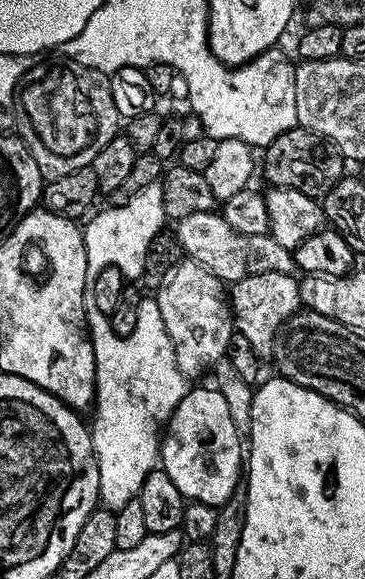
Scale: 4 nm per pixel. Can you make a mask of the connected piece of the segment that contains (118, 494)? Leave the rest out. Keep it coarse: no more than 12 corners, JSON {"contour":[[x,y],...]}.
{"contour":[[84,296],[97,377],[99,502],[114,512],[158,469],[191,389],[156,297],[114,332]]}

